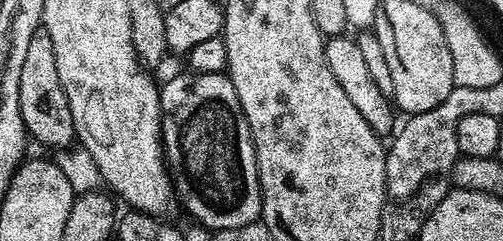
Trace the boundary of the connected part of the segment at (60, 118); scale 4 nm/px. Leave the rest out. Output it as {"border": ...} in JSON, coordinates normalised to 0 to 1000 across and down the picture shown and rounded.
{"border":[[[89,116],[56,166],[56,203],[40,295],[40,481],[52,519],[52,552],[83,606],[131,614],[149,585],[143,515],[143,448],[135,448],[135,398],[111,303],[111,216],[103,203],[103,149]]]}

